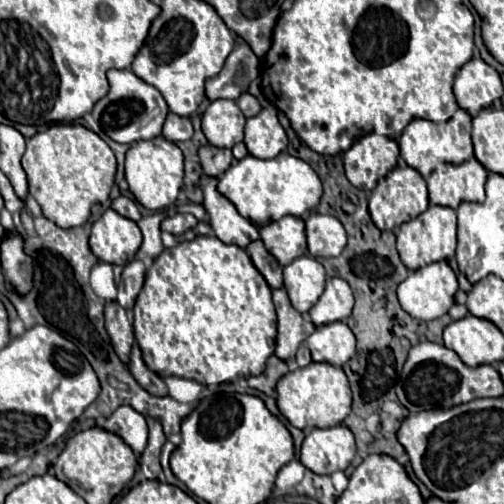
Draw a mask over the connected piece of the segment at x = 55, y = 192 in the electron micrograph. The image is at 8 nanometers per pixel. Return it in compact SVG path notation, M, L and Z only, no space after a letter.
M50 125L46 131L40 131L32 139L28 139L26 153L22 157L22 167L28 175L30 195L42 207L44 217L62 229L72 229L88 221L92 205L104 203L108 199L116 175L116 157L112 149L94 131L82 125Z

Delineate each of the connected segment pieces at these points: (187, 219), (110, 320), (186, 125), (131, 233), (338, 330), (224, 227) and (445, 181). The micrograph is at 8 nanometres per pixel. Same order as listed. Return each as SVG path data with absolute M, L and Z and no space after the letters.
M174 215L162 221L162 231L168 231L172 235L182 235L184 231L192 229L198 223L198 219L194 215Z
M112 301L112 303L106 303L104 315L106 315L106 331L110 335L112 347L114 347L116 355L120 357L120 361L124 365L128 365L130 349L134 345L134 331L126 317L126 311L116 301Z
M168 113L166 121L164 121L164 127L162 127L162 137L164 139L168 139L172 143L178 143L178 141L190 139L192 133L194 133L194 129L192 129L192 123L190 123L188 117Z
M108 209L94 225L90 233L90 251L98 261L110 265L126 265L134 259L142 243L138 225L116 211Z
M344 321L318 327L308 339L306 345L312 353L312 361L330 363L342 367L356 355L356 337Z
M206 181L204 191L204 209L210 217L210 225L214 235L222 243L234 243L238 247L248 247L248 243L260 239L258 229L244 219L226 197L216 191L218 181Z
M472 157L462 165L440 163L428 177L430 203L458 209L462 201L484 201L484 183L488 171Z

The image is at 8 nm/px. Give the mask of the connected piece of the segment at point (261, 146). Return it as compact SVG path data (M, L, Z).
M262 109L260 115L246 121L244 145L256 159L272 159L288 147L288 137L278 123L276 111Z

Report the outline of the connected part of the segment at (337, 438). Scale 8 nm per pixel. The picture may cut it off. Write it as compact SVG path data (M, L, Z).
M346 425L312 429L302 443L300 463L316 475L332 475L334 471L344 471L354 459L354 453L354 435Z

